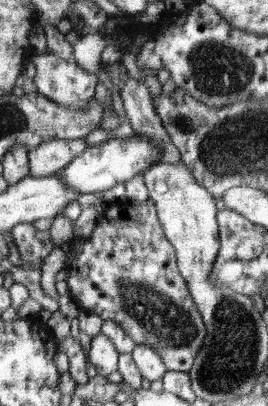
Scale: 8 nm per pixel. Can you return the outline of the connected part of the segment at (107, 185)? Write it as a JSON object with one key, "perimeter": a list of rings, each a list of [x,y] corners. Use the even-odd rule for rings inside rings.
{"perimeter":[[[136,134],[134,138],[114,139],[88,147],[84,153],[74,158],[71,163],[62,168],[58,174],[64,187],[69,187],[74,193],[103,194],[117,183],[131,180],[140,171],[144,173],[148,166],[154,166],[159,161],[157,143],[150,143],[143,135]]]}

